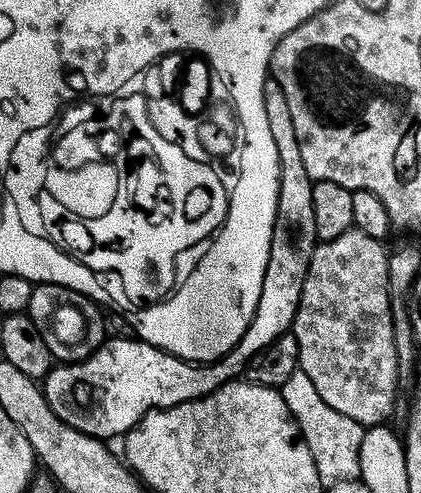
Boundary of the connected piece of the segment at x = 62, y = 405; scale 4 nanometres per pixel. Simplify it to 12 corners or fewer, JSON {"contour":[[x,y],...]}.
{"contour":[[266,79],[279,198],[259,306],[220,360],[106,339],[43,381],[98,438],[211,394],[290,331],[319,243],[313,181],[279,82]]}

